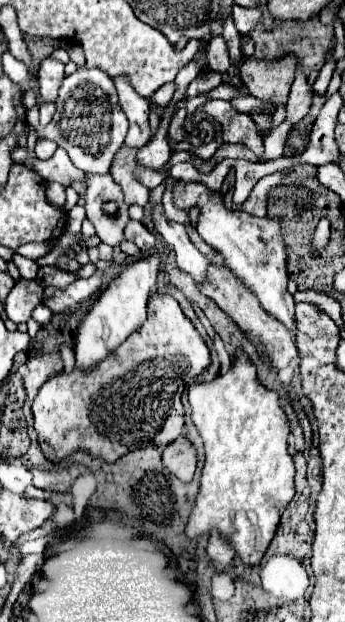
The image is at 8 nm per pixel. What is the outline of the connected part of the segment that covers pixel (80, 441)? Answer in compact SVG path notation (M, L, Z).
M151 296L147 306L147 320L141 330L137 330L137 334L131 334L109 358L105 358L105 362L101 362L101 366L97 366L97 370L81 374L75 368L71 374L63 372L41 386L31 408L43 454L55 464L65 456L75 454L77 450L87 452L95 458L103 458L105 462L115 462L123 454L137 450L143 444L167 446L163 450L163 466L167 466L167 470L179 480L191 482L197 464L195 448L185 438L177 440L183 434L185 424L181 396L183 390L193 384L201 372L207 370L207 366L209 348L205 346L193 324L185 318L177 300L173 296Z

